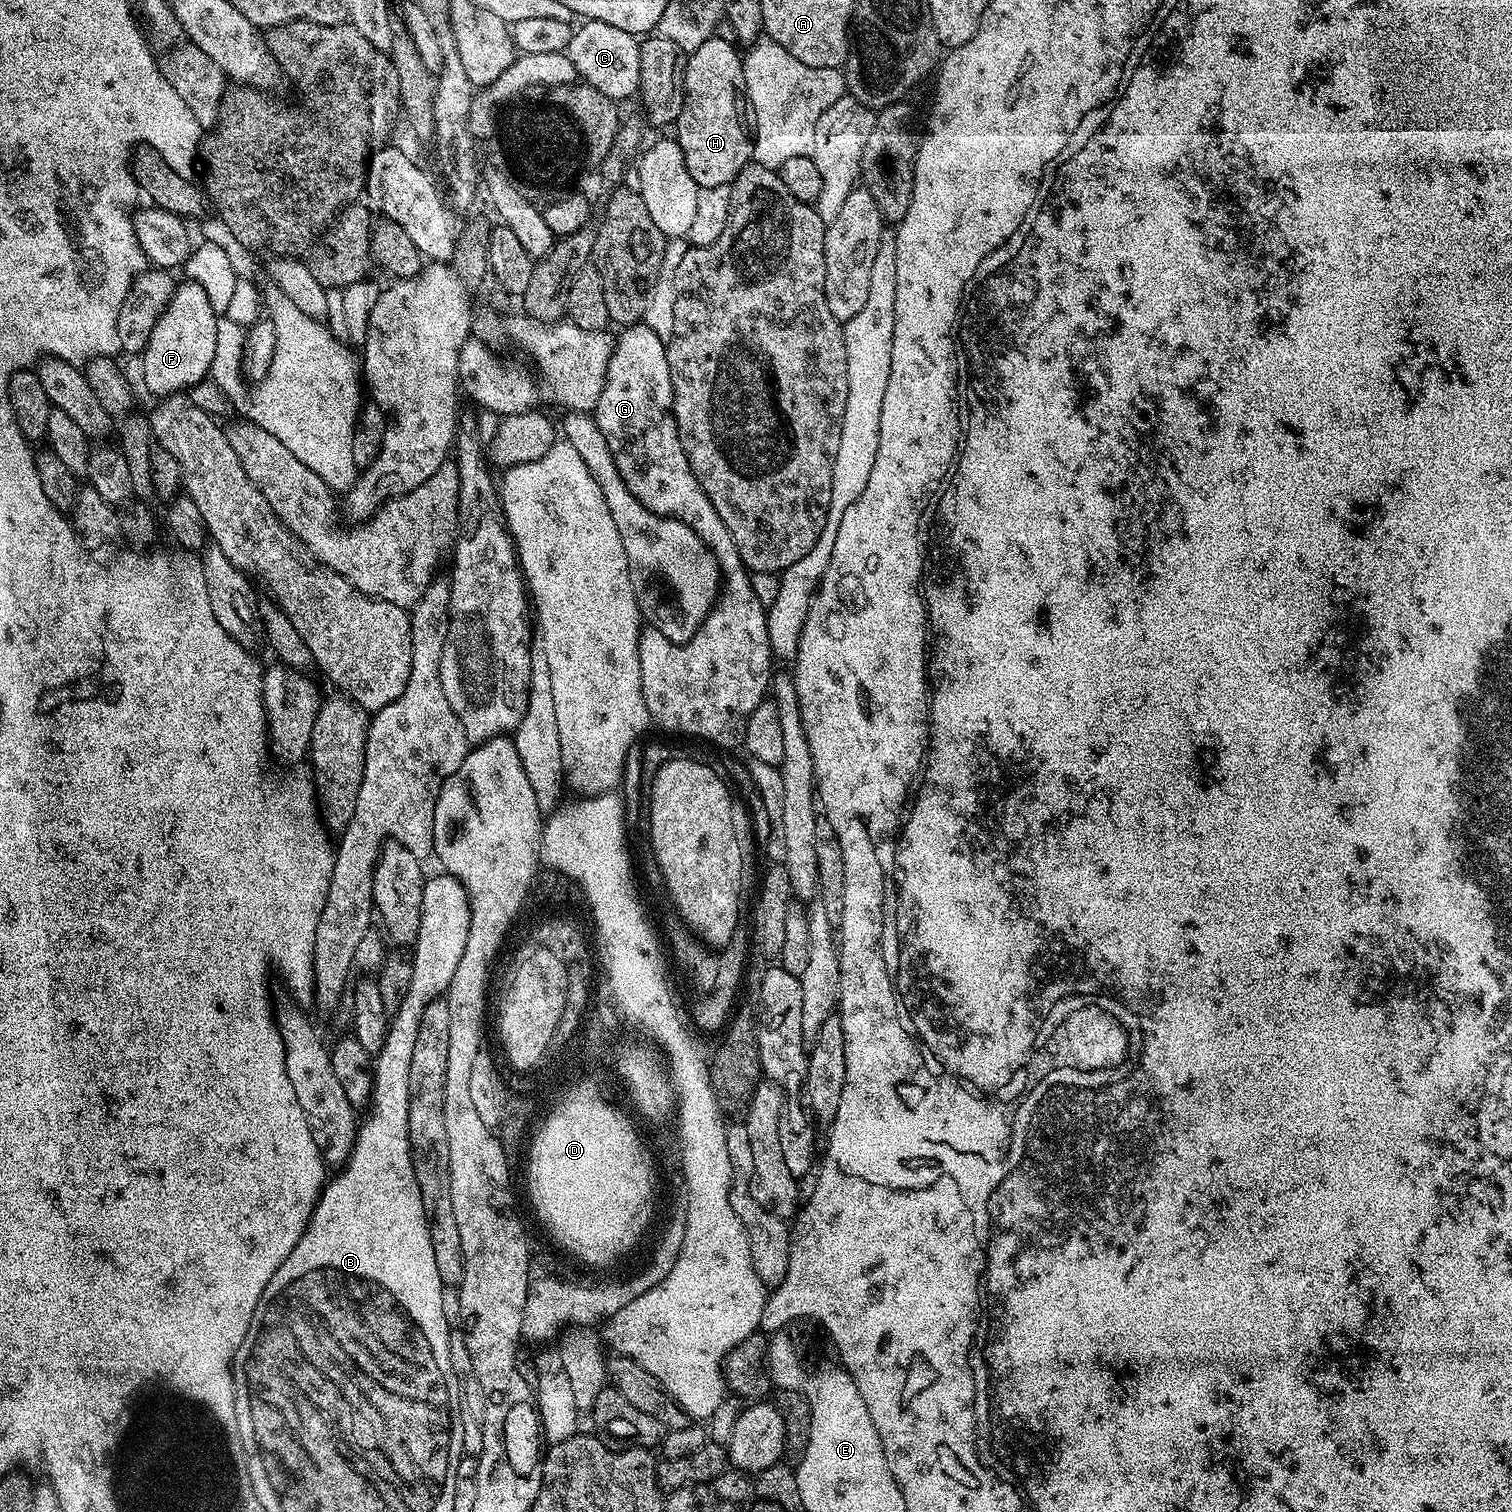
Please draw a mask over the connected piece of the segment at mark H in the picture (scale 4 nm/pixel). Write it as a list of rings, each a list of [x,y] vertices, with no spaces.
[[[720,34],[713,35],[711,39],[702,42],[702,46],[687,53],[684,66],[684,105],[682,114],[676,119],[676,141],[681,146],[686,168],[699,189],[731,184],[747,164],[753,163],[754,128],[750,123],[744,62],[741,53],[736,53],[737,45],[731,39],[728,40],[723,40]]]

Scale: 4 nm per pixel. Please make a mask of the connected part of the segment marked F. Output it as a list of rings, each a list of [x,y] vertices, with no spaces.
[[[196,281],[179,283],[164,312],[155,323],[147,346],[141,353],[142,380],[147,390],[163,398],[191,388],[204,380],[212,369],[215,347],[218,344],[219,315],[210,305],[202,286]]]

